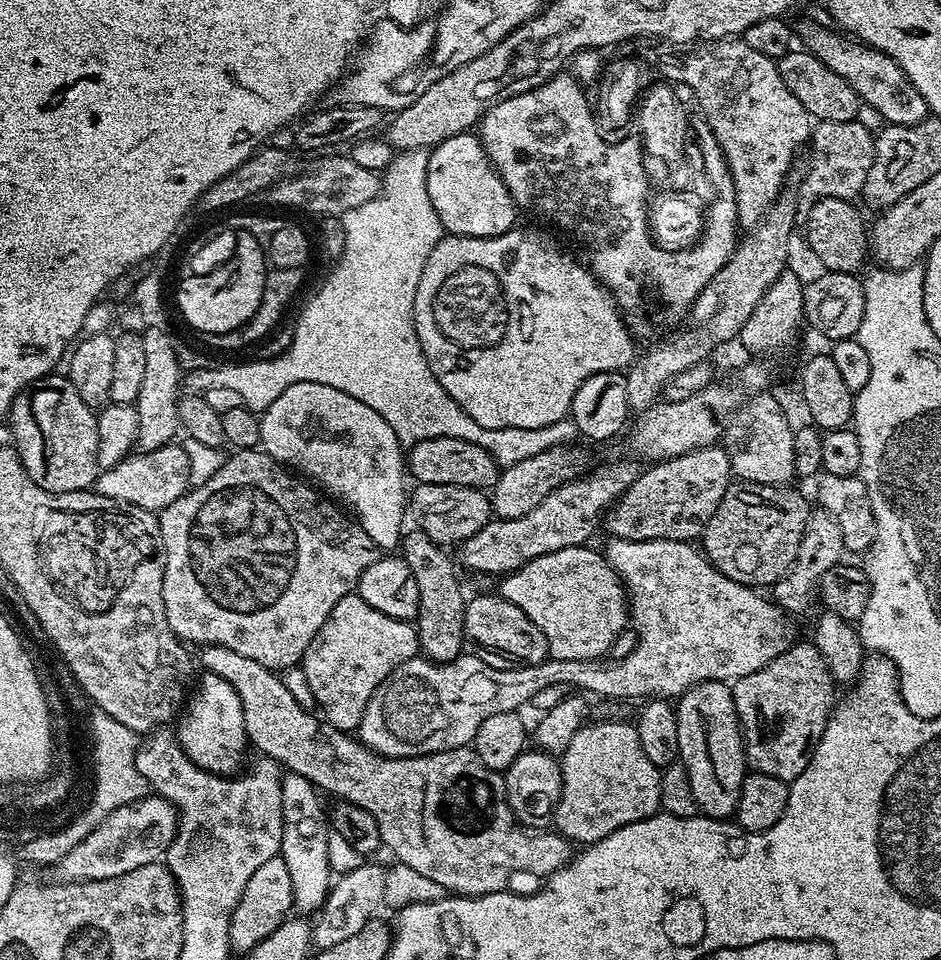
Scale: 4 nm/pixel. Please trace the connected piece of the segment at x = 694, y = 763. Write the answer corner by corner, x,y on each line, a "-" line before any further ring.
707,680
688,689
675,705
678,718
679,763
690,774
697,809
713,818
728,818
735,813
746,775
744,737
731,687
722,680

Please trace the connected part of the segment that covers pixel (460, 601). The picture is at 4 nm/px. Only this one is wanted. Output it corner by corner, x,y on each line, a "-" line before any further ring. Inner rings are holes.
409,529
401,537
400,557
410,567
415,585
418,586
414,627
416,637
419,638
420,652
436,663
455,660
463,653
462,644
466,642
464,624
467,599
456,574
458,570
455,561
445,552
441,545
420,529

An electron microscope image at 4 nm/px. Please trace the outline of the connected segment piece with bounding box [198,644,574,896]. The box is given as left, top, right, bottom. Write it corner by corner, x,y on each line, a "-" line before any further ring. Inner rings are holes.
205,644
199,649
198,664
204,672
213,672
224,678
237,691
245,719
245,734
249,745
260,751
261,757
274,760
281,769
302,774
321,793
337,796
337,801
352,803
368,810
381,831
385,849
396,855
401,864
411,866
426,878
438,882
445,893
458,896
485,896
491,892
503,892
509,887
508,879
519,872
533,872
547,878
563,868
574,855
573,841
567,840
555,830
525,828
516,823
516,815
510,810
506,798
504,777
490,770
478,758
471,747
442,750
414,758
390,758
379,756
361,744
355,735
338,730
319,715
311,716
305,705
300,704
286,690
283,679
273,669
246,658
226,646

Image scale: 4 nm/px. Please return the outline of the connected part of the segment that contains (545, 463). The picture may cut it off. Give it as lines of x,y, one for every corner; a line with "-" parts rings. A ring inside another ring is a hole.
561,446
551,448
542,454
536,454
534,458
526,458
523,462
514,462
514,466
501,471
498,482
490,489
492,511
499,519
522,518
546,498
558,486
575,480
585,475
588,464
588,456
576,446

